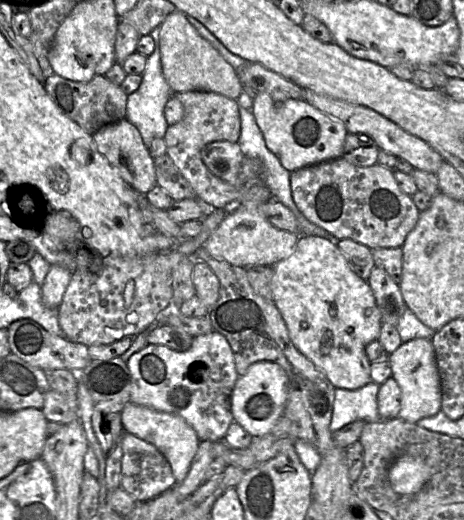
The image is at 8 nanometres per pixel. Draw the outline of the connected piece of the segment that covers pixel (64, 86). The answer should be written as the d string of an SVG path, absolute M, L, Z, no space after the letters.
M54 74L45 79L43 86L59 110L90 135L126 117L128 95L105 76L96 76L88 82L75 82Z

